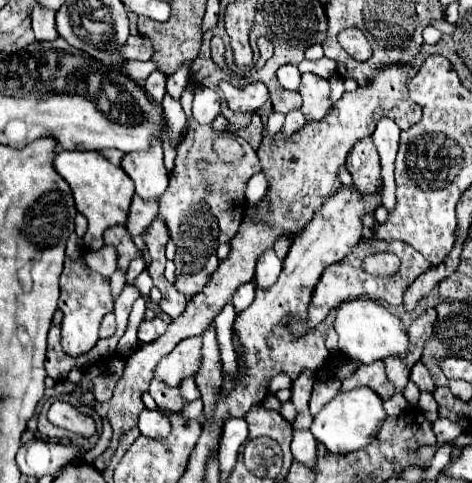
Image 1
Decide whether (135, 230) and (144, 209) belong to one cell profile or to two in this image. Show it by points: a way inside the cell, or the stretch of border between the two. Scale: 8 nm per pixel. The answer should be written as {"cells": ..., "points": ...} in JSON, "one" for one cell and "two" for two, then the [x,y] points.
{"cells":"one","points":[[141,219]]}

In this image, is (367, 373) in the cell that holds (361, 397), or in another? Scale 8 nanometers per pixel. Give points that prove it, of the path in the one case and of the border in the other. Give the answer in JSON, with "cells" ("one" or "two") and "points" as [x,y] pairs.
{"cells":"two","points":[[341,391],[347,392],[355,390],[356,388],[368,387],[372,388],[374,392],[377,392],[378,396],[380,396],[380,398],[383,401]]}

